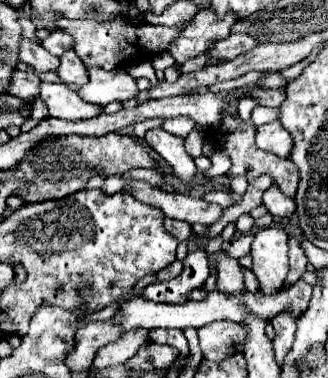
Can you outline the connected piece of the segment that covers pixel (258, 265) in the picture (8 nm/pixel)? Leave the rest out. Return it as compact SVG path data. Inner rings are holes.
M262 228L252 244L252 272L262 292L270 294L282 288L288 274L288 234L282 228Z

